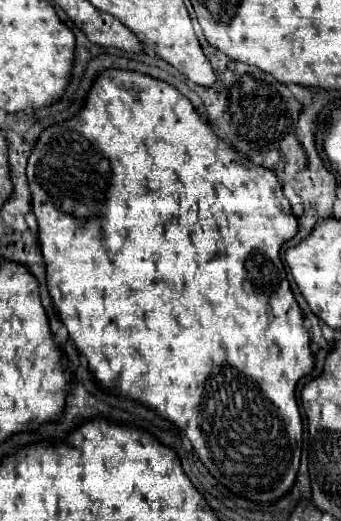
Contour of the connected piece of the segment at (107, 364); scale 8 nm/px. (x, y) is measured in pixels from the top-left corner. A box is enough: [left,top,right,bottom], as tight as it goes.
[26,69,314,503]

